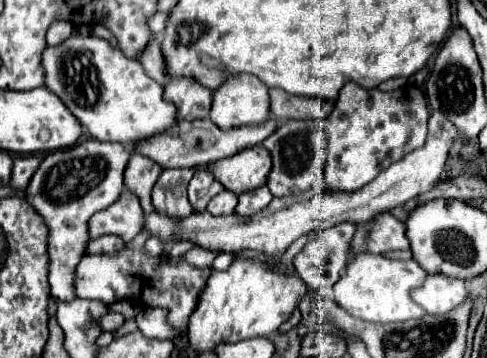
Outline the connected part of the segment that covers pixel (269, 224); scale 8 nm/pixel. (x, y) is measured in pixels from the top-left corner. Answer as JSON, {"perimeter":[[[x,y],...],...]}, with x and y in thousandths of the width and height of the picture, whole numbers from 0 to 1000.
{"perimeter":[[[889,310],[881,327],[881,383],[877,399],[864,416],[852,416],[836,427],[823,450],[803,455],[803,466],[786,472],[762,511],[741,522],[737,534],[708,539],[708,534],[663,534],[647,539],[626,534],[622,545],[598,545],[589,556],[561,556],[552,578],[540,589],[495,606],[487,595],[466,606],[441,606],[429,589],[400,595],[384,612],[351,612],[331,595],[298,601],[298,640],[310,645],[310,656],[326,656],[331,673],[355,673],[355,668],[388,668],[409,690],[437,696],[437,701],[491,701],[491,696],[524,696],[556,712],[577,712],[606,668],[639,651],[688,634],[696,623],[749,623],[766,612],[774,595],[799,589],[815,573],[828,573],[832,561],[885,534],[918,455],[918,427],[934,394],[959,399],[963,388],[934,355],[918,327],[910,327],[901,310]]]}

